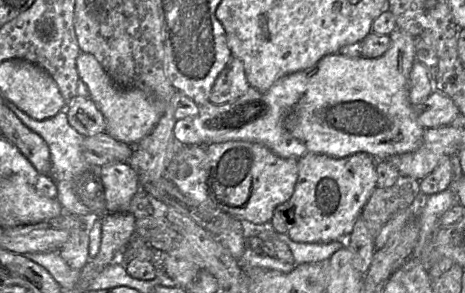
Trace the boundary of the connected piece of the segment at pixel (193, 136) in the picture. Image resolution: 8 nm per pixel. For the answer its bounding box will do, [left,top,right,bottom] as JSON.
[173,28,425,160]

